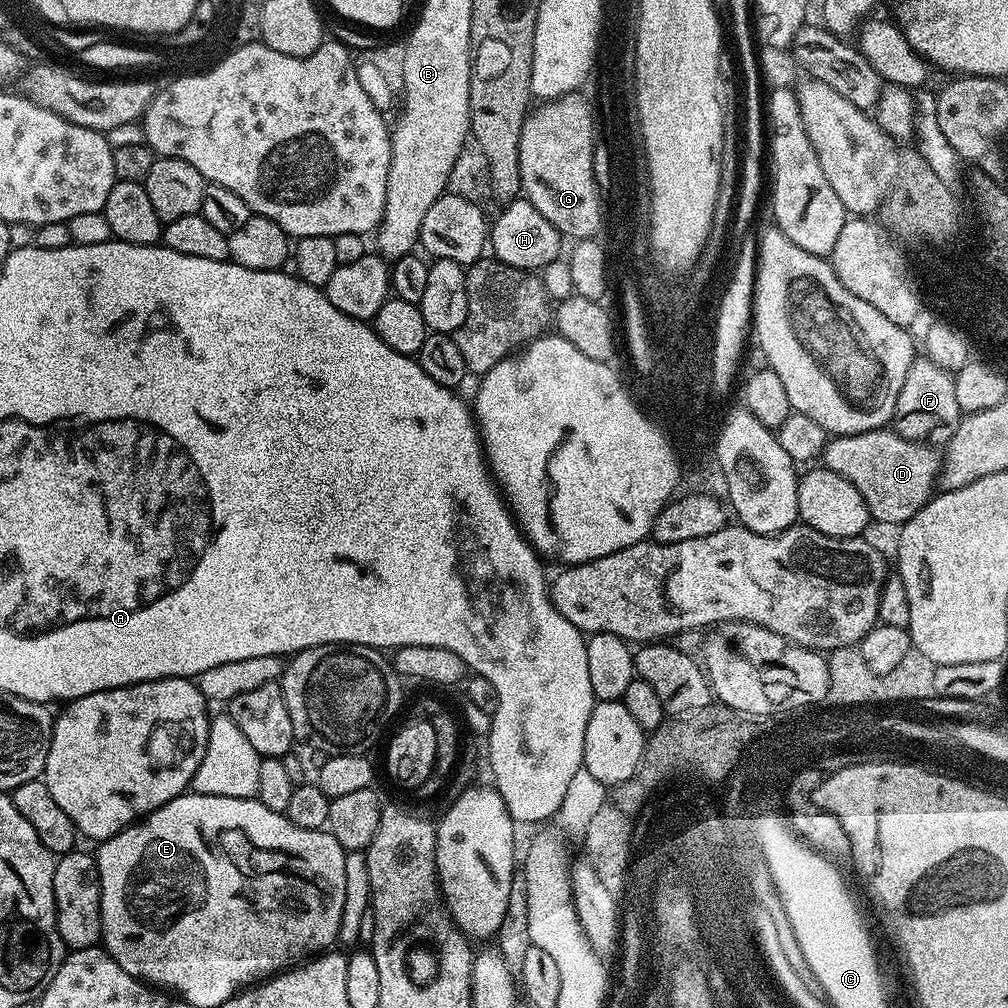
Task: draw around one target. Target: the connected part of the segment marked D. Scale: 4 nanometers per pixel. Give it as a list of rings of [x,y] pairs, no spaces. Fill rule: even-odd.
[[[888,426],[849,436],[832,436],[822,453],[823,467],[846,478],[846,482],[862,494],[869,517],[875,523],[877,520],[893,526],[914,518],[932,499],[941,463],[941,453],[933,445],[902,438]]]

